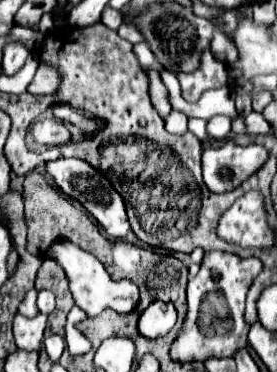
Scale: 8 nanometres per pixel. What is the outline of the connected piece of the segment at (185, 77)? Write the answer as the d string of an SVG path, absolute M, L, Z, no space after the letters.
M211 49L201 51L199 67L191 73L177 73L179 85L181 85L181 97L189 103L195 103L205 89L217 89L229 85L229 71L227 65L217 61L211 53Z

